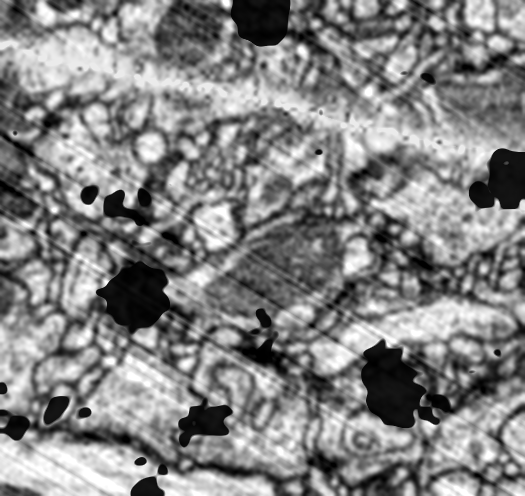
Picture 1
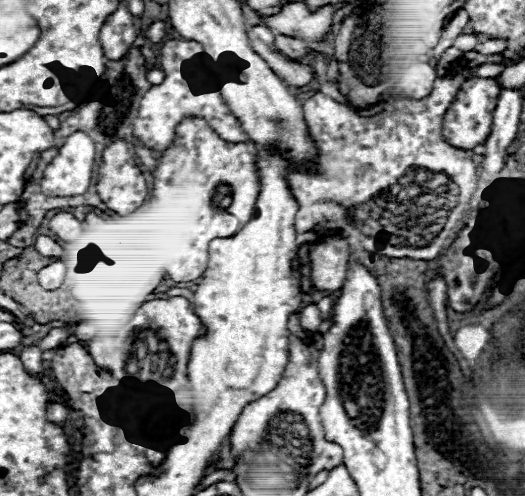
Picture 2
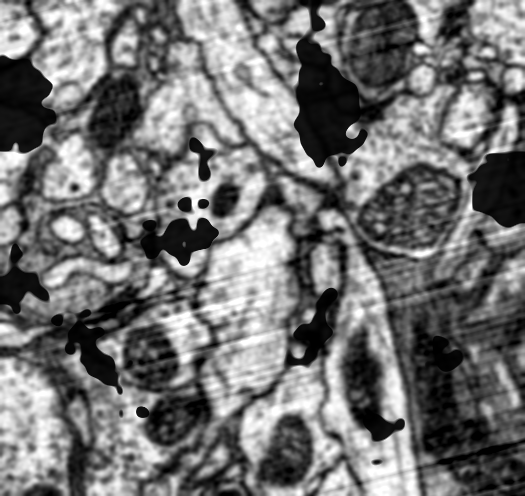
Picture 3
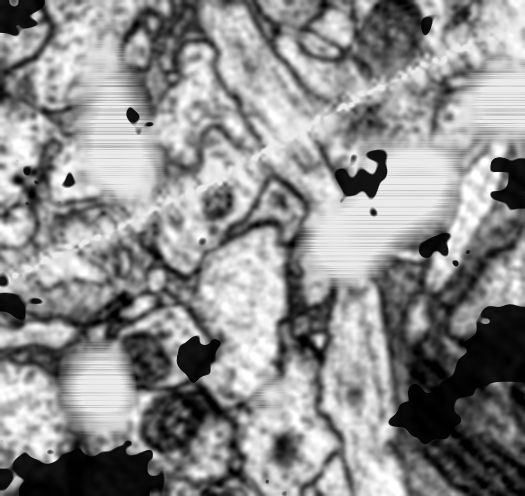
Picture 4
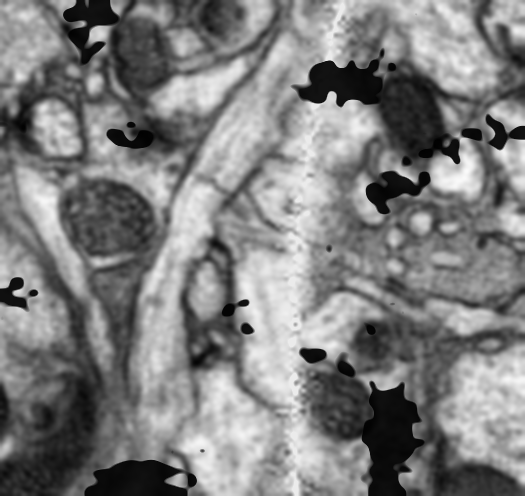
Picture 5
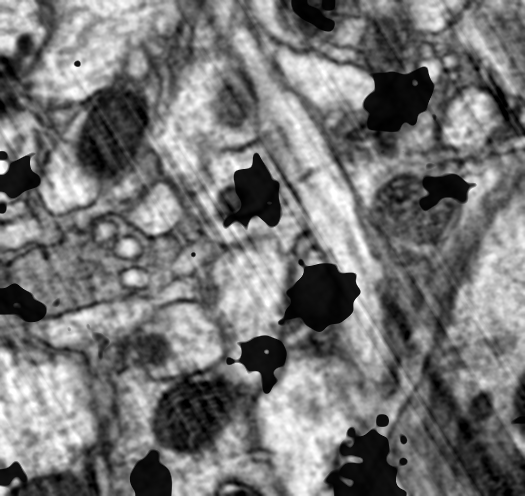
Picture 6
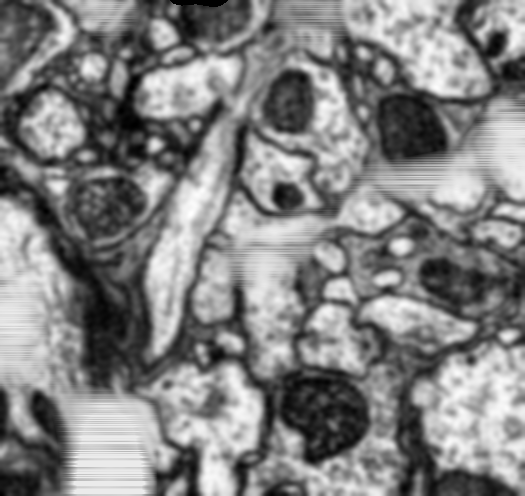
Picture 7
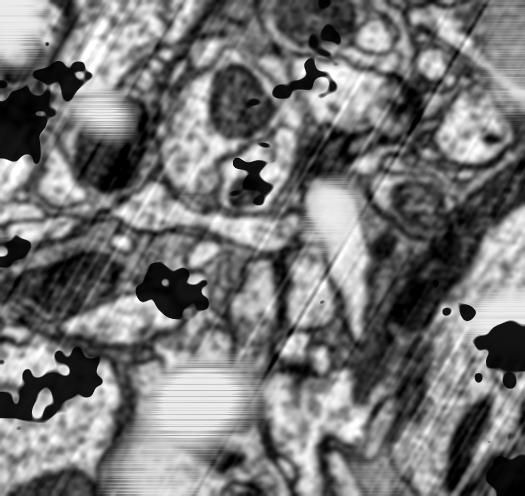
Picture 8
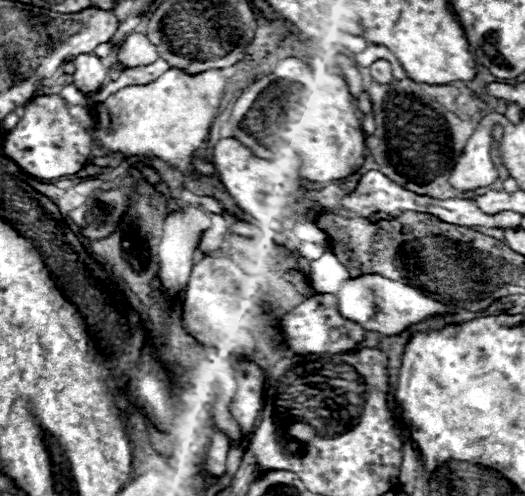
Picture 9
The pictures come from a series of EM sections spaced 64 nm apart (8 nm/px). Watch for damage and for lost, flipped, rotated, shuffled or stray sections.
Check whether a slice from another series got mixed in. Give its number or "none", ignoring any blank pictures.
1

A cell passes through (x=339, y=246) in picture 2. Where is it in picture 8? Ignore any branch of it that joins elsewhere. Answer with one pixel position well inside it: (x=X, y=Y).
(x=310, y=303)

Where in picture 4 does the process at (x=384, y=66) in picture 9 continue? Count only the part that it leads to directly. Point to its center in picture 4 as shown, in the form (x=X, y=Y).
(x=136, y=50)

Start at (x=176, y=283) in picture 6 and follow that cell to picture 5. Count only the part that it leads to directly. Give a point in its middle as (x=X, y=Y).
(x=366, y=286)

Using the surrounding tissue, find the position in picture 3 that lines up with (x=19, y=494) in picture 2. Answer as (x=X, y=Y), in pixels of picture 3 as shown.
(x=19, y=494)

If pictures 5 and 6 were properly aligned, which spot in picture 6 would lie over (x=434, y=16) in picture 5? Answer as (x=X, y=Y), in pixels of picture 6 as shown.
(x=91, y=27)

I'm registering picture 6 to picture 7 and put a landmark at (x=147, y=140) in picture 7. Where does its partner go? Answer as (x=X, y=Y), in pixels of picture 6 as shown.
(x=377, y=140)

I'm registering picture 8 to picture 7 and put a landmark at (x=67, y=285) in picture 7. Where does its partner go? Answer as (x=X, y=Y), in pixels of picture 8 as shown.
(x=457, y=285)

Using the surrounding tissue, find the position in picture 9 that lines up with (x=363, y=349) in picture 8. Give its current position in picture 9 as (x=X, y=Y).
(x=157, y=361)

